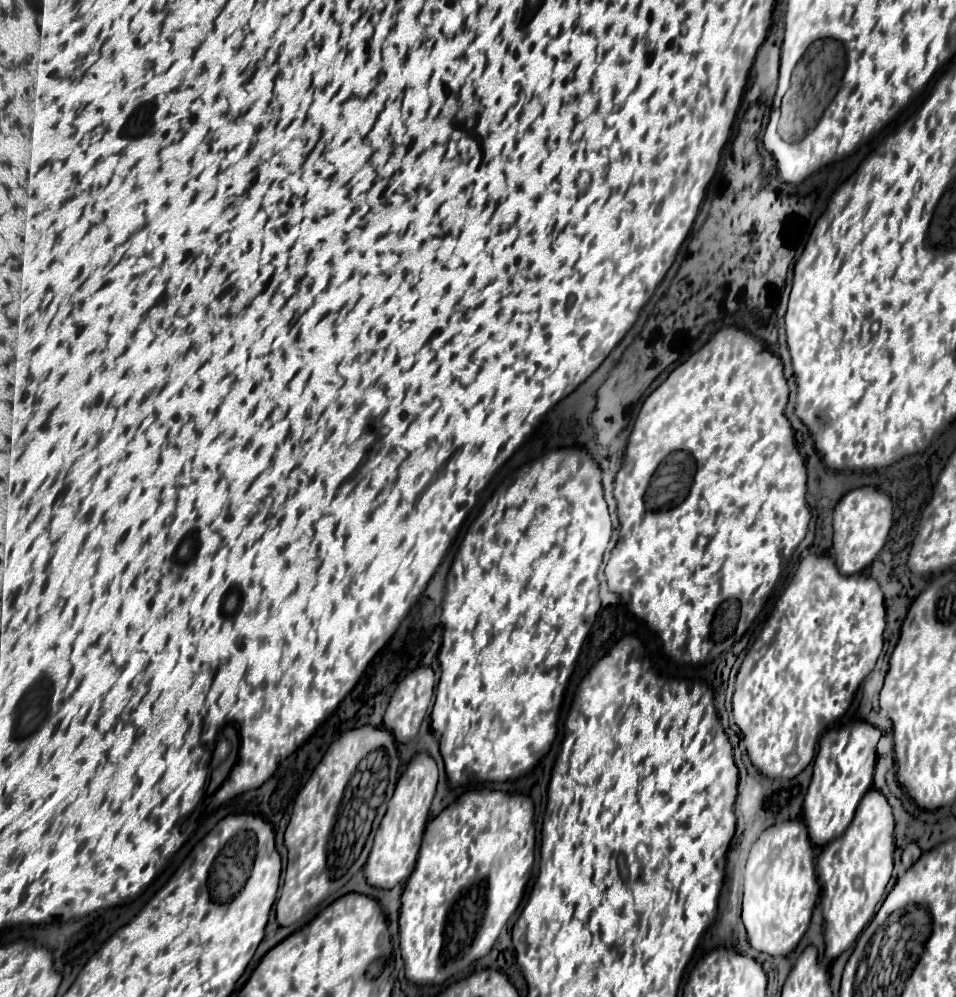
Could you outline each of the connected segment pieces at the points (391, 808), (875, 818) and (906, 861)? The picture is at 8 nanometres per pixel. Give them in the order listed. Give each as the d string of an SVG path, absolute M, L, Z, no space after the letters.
M418 754L406 768L406 772L400 776L394 796L388 802L388 812L380 822L380 828L376 832L376 840L372 846L372 852L368 856L368 862L364 866L364 876L370 886L376 888L394 888L400 882L406 882L408 876L414 870L422 834L428 822L428 810L430 802L436 792L438 782L438 766L428 754Z
M870 790L862 804L858 806L858 816L854 816L850 828L838 838L832 840L822 848L822 854L818 856L818 880L822 886L822 898L820 898L820 910L824 916L824 942L826 942L826 958L836 960L844 950L848 950L860 932L870 924L870 920L878 912L878 904L884 898L886 886L892 878L892 862L894 858L894 816L888 800L878 790Z
M908 844L906 848L904 848L904 854L902 854L902 866L908 870L912 864L916 864L918 862L918 858L922 856L922 850L918 848L918 844Z

